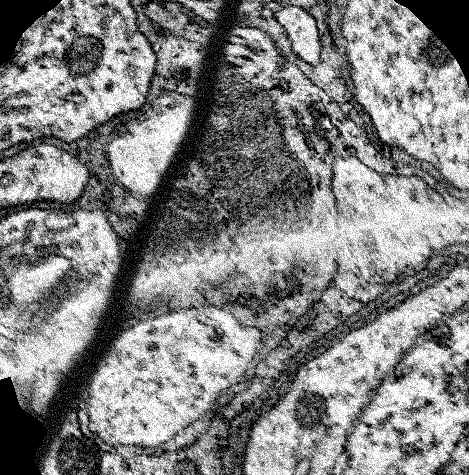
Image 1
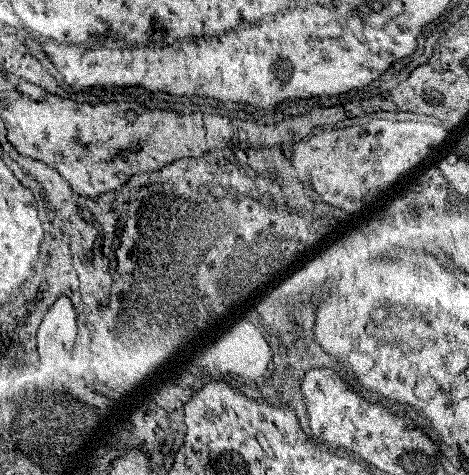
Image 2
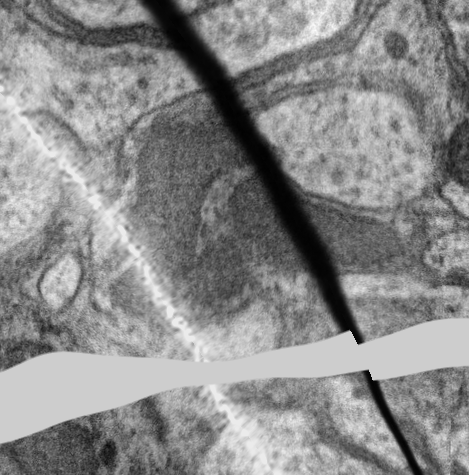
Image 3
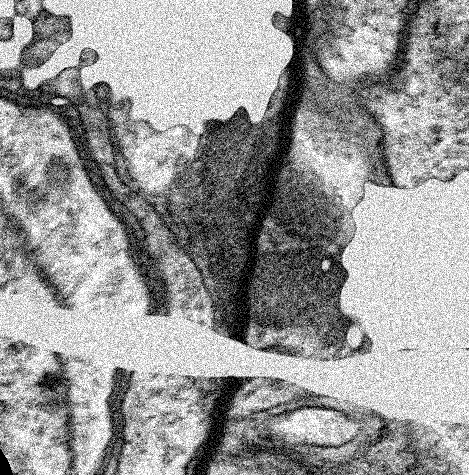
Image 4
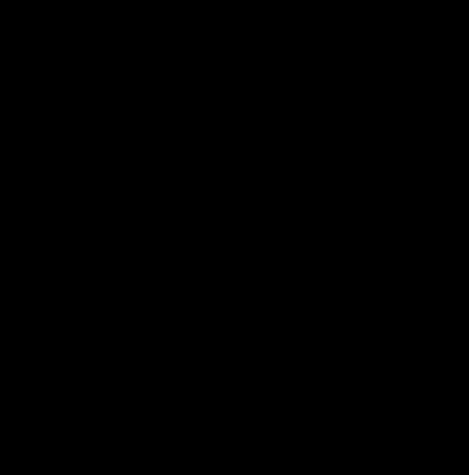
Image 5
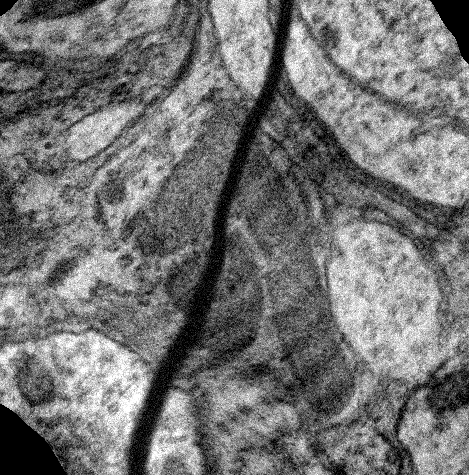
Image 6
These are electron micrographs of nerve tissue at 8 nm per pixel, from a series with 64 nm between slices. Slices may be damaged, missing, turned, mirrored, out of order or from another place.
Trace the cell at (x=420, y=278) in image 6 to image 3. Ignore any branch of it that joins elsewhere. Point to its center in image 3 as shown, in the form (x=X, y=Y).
(x=368, y=155)

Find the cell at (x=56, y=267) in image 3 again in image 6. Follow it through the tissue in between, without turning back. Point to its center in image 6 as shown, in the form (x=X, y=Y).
(x=86, y=139)

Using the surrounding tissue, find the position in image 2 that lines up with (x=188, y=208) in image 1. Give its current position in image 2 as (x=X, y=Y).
(x=225, y=288)

